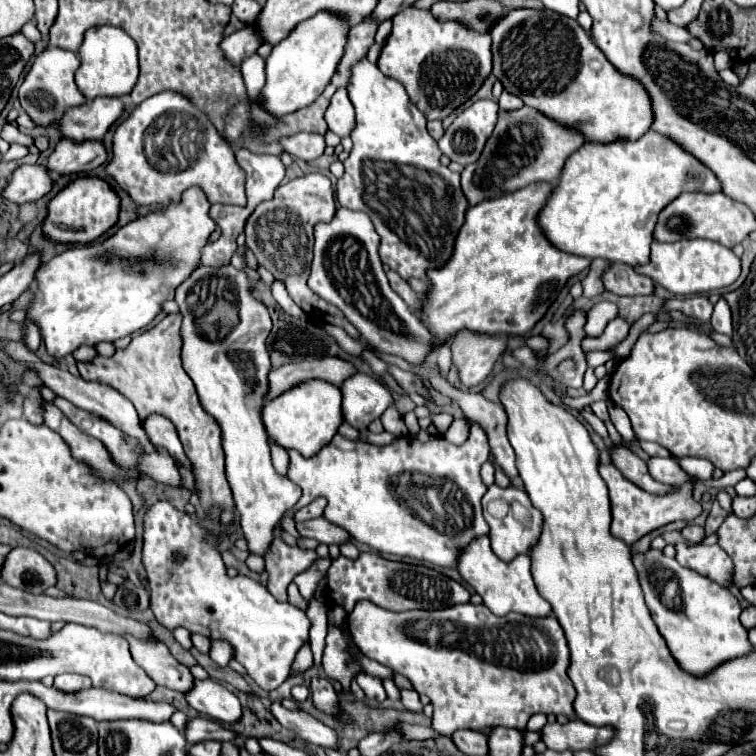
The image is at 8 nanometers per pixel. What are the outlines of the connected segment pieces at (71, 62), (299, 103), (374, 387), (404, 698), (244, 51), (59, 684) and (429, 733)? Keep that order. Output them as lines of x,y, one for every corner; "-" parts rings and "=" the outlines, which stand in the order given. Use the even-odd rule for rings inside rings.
49,45
43,53
35,57
27,77
19,87
19,103
23,111
35,121
35,125
53,125
63,117
67,109
79,107
87,101
73,81
73,73
77,67
79,67
79,57
73,51
65,51
53,45
=
319,11
273,47
271,55
267,57
267,83
261,89
267,111
273,111
275,115
287,115
311,105
323,93
345,53
349,27
351,25
347,17
333,11
=
357,373
341,385
343,417
353,427
365,429
371,421
379,419
387,407
393,405
391,389
379,379
=
401,691
401,703
407,711
423,711
423,703
415,691
=
245,25
241,31
227,35
221,43
221,49
225,51
225,57
229,57
229,61
241,65
241,61
245,57
253,55
263,43
265,43
265,39
261,37
259,27
257,25
=
63,673
55,677
55,687
61,691
81,691
91,687
91,679
77,673
=
401,725
405,739
429,739
437,737
437,733
431,727
421,727
421,725

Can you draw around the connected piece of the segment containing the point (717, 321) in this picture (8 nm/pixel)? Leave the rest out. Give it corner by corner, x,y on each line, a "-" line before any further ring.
719,299
711,317
711,325
717,333
725,333
731,335
731,309
727,305
725,299

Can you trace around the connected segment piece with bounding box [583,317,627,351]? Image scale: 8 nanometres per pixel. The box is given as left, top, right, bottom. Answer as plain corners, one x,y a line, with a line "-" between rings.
615,317
599,337
585,337
583,349
611,349
627,337
627,321
623,317

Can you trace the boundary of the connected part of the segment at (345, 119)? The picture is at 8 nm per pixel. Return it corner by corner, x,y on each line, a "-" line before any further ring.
339,89
333,95
331,105
325,113
325,119
327,119
329,131
333,131
341,137
351,135
351,131
355,129
355,111
353,111
353,105
351,105
349,95
347,95
345,89

